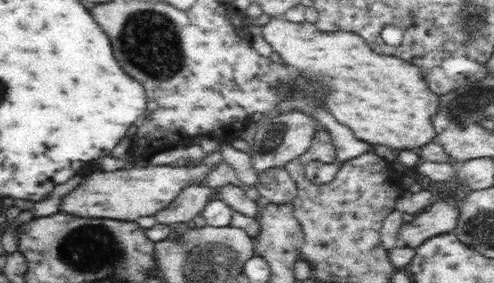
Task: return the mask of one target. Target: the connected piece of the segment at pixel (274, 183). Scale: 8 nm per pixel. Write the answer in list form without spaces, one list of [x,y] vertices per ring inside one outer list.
[[[274,167],[258,174],[255,184],[264,202],[291,203],[298,189],[286,167]]]

